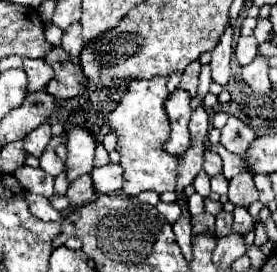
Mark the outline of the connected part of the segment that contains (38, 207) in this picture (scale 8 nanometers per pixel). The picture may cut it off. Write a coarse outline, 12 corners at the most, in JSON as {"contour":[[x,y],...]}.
{"contour":[[24,192],[30,212],[40,220],[60,220],[48,198]]}

